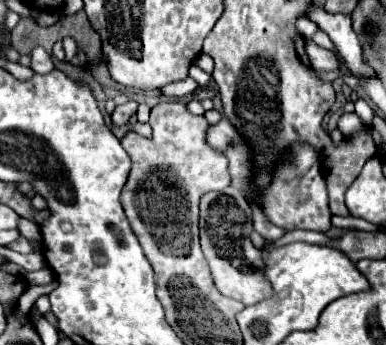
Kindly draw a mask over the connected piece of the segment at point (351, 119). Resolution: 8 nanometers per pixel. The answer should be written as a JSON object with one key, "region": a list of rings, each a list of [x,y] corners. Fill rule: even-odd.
{"region":[[[353,112],[353,114],[343,114],[341,116],[341,120],[339,120],[339,124],[337,124],[337,128],[343,132],[343,136],[347,138],[347,136],[351,136],[355,130],[361,130],[363,128],[363,124],[361,124],[361,120],[359,120],[359,116]]]}

